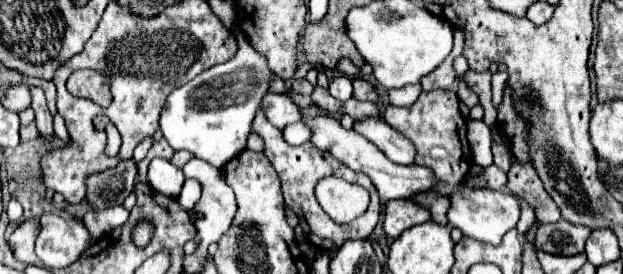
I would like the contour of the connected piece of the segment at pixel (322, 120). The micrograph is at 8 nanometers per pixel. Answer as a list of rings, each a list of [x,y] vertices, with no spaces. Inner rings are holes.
[[[303,113],[303,121],[313,129],[313,145],[323,149],[323,151],[329,151],[333,157],[337,157],[341,163],[345,163],[347,167],[351,167],[353,171],[361,171],[365,175],[369,175],[369,179],[373,181],[373,185],[377,187],[379,191],[379,197],[381,197],[381,203],[389,203],[393,199],[407,199],[409,195],[413,193],[419,193],[419,191],[433,191],[435,189],[435,175],[431,169],[427,167],[417,167],[417,165],[397,165],[393,161],[389,161],[381,151],[379,147],[375,147],[371,141],[363,139],[363,135],[355,133],[353,129],[347,131],[341,127],[341,123],[333,117],[327,117],[327,115],[319,115],[315,119],[309,119],[305,117]]]

